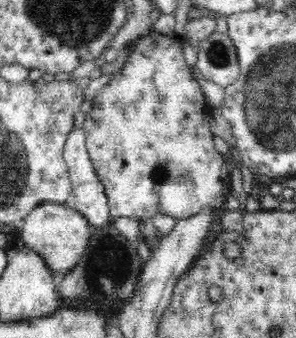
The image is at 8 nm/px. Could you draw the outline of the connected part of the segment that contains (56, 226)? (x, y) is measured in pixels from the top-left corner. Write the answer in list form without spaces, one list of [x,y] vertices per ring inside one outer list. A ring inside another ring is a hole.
[[[40,203],[38,207],[30,210],[30,213],[18,226],[25,245],[38,253],[48,265],[48,268],[56,274],[68,275],[86,251],[91,236],[92,227],[88,220],[73,209],[71,203]]]

